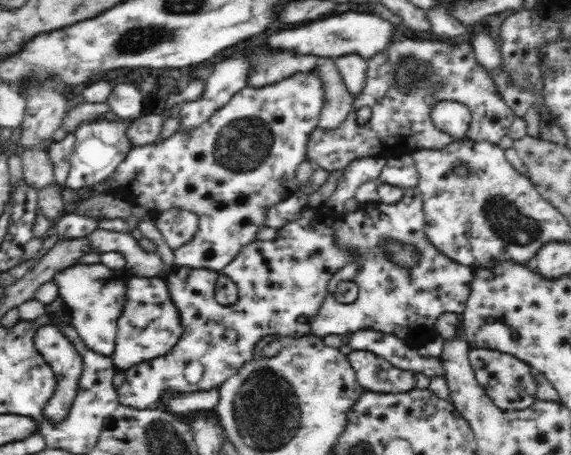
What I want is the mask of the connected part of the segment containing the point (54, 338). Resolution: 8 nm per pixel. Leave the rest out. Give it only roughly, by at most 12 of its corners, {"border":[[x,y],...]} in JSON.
{"border":[[55,323],[34,334],[38,353],[56,373],[44,415],[52,423],[69,413],[83,360],[70,351]]}

